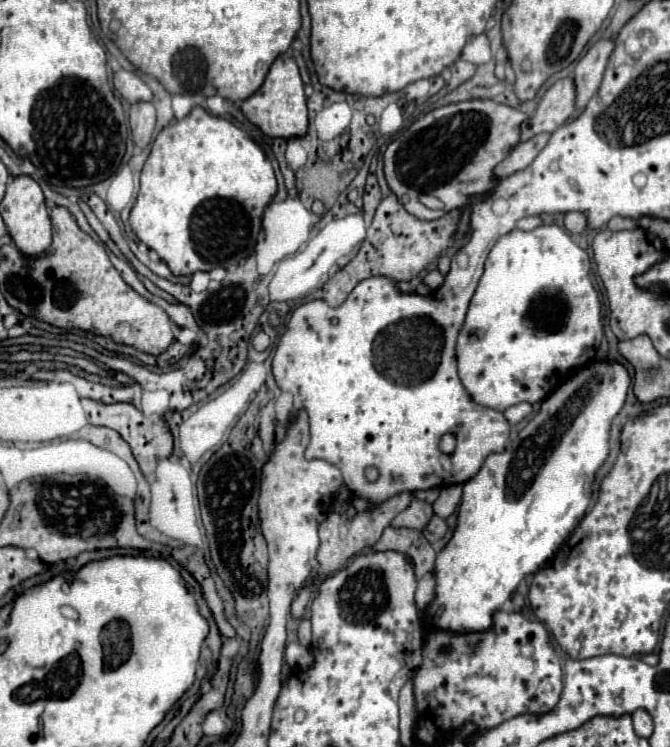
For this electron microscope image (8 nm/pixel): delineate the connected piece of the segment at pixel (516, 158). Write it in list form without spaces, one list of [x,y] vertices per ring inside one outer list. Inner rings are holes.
[[[542,132],[542,134],[536,134],[536,136],[530,138],[530,140],[520,142],[520,144],[510,152],[510,156],[496,166],[496,176],[508,178],[512,172],[518,172],[518,170],[524,170],[526,166],[530,166],[532,160],[538,156],[538,152],[546,146],[548,138],[550,138],[550,134],[548,134],[548,132]]]

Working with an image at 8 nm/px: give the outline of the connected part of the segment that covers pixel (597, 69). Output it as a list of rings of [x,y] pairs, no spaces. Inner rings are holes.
[[[602,38],[586,52],[586,56],[578,60],[574,70],[574,80],[578,90],[578,110],[584,110],[586,102],[598,92],[606,62],[612,50],[614,50],[614,40]]]

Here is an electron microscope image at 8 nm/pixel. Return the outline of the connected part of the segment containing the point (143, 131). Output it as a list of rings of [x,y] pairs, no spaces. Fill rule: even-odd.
[[[132,104],[130,106],[130,128],[136,146],[146,148],[152,140],[152,132],[156,128],[156,110],[148,104]]]

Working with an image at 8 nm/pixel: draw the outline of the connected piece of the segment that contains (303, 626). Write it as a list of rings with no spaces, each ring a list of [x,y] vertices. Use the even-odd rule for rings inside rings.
[[[304,618],[300,620],[300,628],[298,628],[298,640],[302,646],[310,646],[312,642],[312,632],[310,632],[310,622]]]

